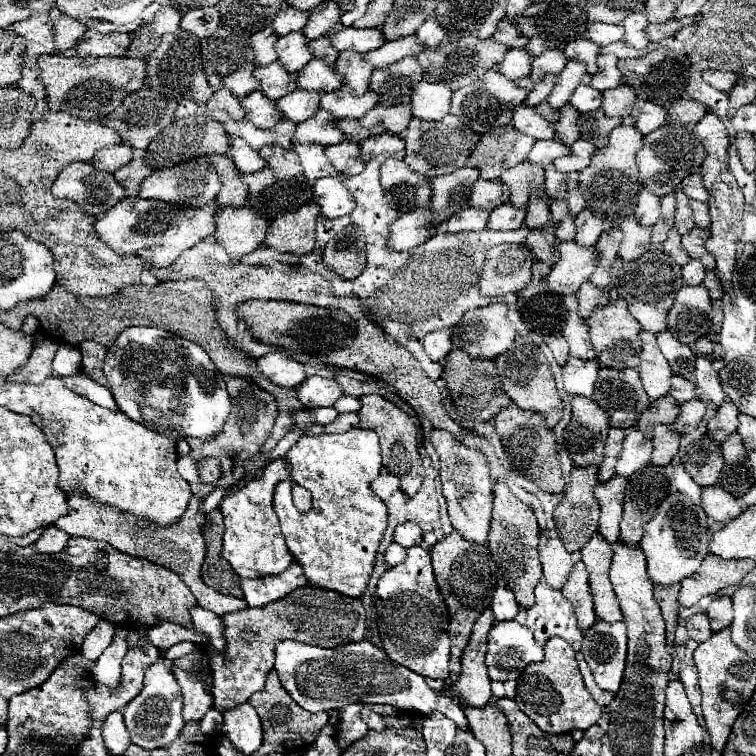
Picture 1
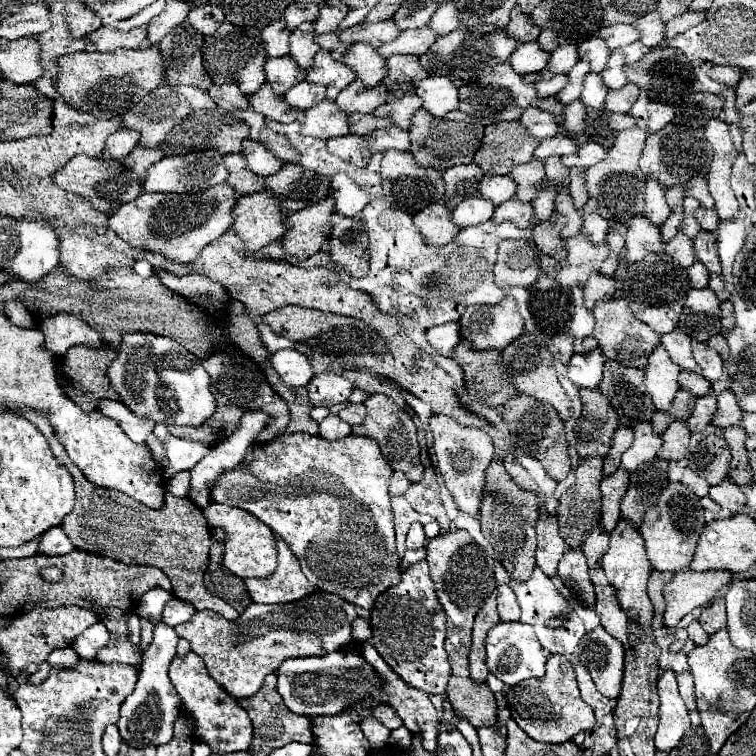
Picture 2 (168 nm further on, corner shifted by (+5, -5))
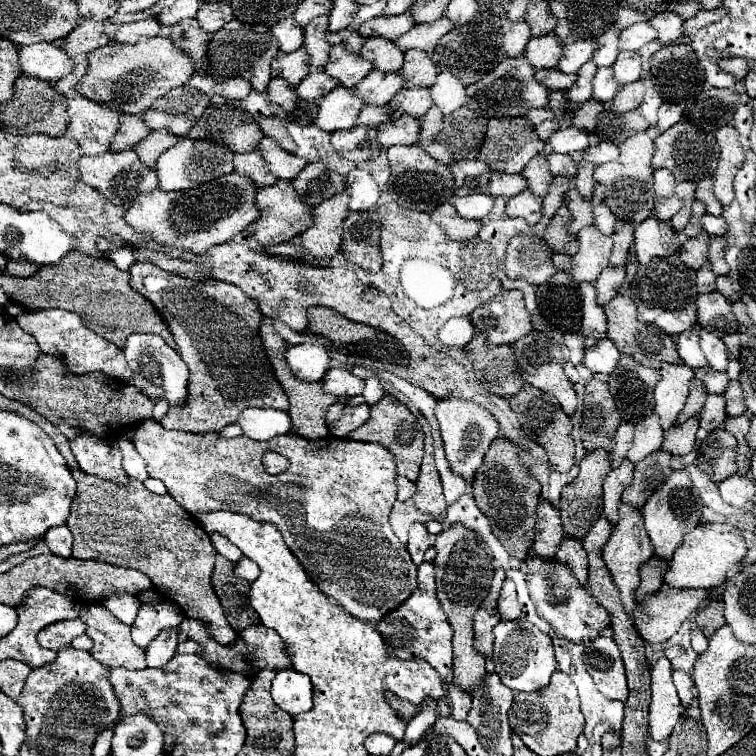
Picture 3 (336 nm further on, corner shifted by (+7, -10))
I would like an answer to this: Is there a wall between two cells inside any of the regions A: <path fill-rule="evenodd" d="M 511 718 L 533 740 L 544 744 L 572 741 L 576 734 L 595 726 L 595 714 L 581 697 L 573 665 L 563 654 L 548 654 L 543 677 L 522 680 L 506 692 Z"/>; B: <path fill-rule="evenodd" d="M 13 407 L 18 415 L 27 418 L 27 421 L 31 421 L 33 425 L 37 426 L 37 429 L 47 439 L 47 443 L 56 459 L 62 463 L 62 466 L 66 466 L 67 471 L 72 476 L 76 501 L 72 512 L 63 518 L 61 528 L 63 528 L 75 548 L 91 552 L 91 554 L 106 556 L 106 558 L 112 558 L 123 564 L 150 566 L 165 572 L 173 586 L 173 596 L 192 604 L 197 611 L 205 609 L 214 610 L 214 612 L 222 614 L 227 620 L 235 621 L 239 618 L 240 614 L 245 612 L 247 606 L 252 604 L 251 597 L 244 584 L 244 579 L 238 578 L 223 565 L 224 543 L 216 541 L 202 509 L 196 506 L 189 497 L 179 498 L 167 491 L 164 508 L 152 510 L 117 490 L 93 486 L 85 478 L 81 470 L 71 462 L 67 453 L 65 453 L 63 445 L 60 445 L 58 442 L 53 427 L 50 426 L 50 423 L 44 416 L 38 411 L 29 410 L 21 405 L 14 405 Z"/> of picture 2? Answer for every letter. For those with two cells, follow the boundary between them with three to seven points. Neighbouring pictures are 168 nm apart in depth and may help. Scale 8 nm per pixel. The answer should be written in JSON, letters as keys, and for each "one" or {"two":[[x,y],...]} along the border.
{"A":"one","B":{"two":[[213,536],[210,540],[203,582],[213,594],[227,601],[239,615]]}}

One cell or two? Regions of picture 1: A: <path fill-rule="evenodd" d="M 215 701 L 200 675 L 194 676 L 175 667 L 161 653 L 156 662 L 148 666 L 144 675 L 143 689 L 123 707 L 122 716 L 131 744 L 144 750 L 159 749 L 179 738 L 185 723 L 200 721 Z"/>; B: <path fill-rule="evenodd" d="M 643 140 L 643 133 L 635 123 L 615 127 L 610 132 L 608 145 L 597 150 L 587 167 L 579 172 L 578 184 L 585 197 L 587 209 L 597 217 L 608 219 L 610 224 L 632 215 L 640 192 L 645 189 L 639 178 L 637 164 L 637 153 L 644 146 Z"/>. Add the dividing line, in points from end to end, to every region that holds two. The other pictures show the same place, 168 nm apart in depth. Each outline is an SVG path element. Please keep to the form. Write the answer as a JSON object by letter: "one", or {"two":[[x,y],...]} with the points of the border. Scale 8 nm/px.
{"A":{"two":[[174,665],[172,671],[181,690],[182,705],[180,711],[185,722]]},"B":"one"}

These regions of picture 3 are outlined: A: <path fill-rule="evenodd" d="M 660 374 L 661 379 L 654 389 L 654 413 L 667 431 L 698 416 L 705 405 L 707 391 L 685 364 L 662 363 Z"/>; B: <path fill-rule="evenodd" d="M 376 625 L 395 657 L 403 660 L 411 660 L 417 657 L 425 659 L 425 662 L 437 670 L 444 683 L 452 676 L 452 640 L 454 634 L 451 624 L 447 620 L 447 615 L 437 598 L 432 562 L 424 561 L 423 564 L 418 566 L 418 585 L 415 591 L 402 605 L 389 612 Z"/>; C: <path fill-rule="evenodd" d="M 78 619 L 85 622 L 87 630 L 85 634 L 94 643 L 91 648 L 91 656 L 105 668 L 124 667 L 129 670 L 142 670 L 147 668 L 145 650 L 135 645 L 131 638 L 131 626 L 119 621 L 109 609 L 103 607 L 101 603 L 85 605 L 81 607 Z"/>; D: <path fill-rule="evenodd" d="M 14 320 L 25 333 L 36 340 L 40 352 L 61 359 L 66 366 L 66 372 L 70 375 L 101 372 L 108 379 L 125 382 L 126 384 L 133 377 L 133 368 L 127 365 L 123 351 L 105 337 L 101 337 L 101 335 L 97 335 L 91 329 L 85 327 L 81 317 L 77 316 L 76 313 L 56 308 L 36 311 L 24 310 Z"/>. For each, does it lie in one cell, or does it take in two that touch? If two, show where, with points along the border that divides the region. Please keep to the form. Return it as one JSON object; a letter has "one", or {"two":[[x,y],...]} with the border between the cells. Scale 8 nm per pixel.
{"A":{"two":[[693,375],[689,381],[689,391],[683,408],[676,418],[676,423]]},"B":"one","C":"one","D":"one"}

